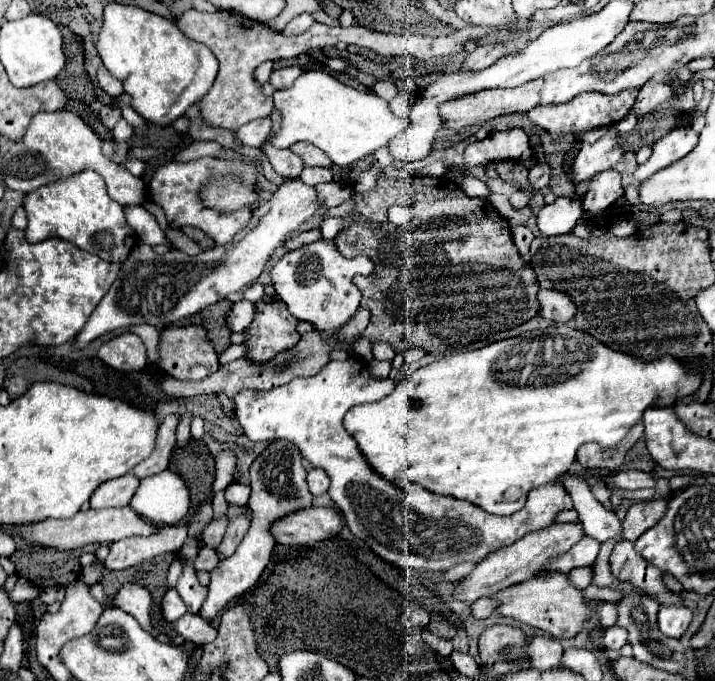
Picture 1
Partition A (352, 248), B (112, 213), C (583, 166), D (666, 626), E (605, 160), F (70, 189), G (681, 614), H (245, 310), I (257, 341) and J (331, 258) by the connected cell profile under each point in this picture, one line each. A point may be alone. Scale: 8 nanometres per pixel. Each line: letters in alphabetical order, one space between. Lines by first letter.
A
B F
C E
D G
H
I
J

